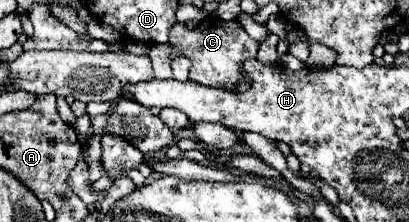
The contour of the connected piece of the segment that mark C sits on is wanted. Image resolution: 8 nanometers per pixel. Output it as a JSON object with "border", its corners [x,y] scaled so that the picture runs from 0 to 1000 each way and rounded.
{"border":[[[528,72],[499,81],[469,144],[440,99],[425,108],[416,135],[416,198],[425,207],[421,261],[430,243],[450,243],[455,261],[469,270],[469,306],[465,306],[465,360],[469,369],[518,387],[518,396],[557,396],[557,405],[567,405],[577,387],[577,369],[587,360],[582,297],[601,261],[621,261],[631,234],[631,189],[606,180],[606,162],[592,135],[582,90],[548,99]]]}

